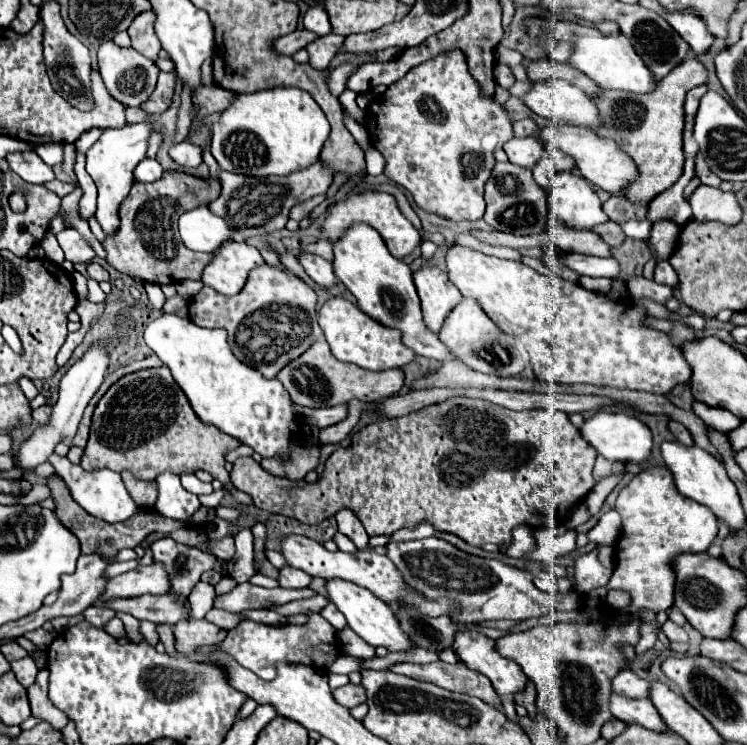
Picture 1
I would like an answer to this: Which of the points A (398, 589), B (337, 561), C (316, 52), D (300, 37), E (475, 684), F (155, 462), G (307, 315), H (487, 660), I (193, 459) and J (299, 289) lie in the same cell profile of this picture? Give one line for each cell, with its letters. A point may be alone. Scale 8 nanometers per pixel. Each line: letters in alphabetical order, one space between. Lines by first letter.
A B
C
D
E
F I
G J
H

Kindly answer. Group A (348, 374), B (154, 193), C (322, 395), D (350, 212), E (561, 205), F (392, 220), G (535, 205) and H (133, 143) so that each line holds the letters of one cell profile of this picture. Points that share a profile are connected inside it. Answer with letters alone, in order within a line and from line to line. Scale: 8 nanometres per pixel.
A C
B
D F
E
G
H

